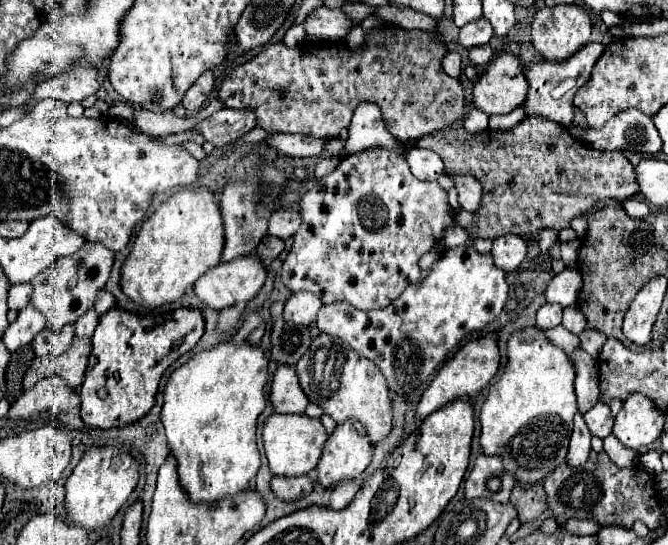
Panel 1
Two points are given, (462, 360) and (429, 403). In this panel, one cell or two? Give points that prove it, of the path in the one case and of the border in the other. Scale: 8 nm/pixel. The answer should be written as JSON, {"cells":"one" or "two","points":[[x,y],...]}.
{"cells":"one","points":[[450,371]]}

